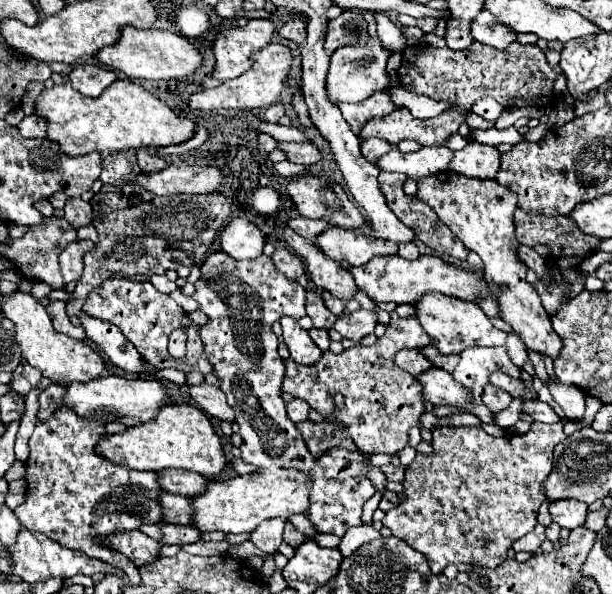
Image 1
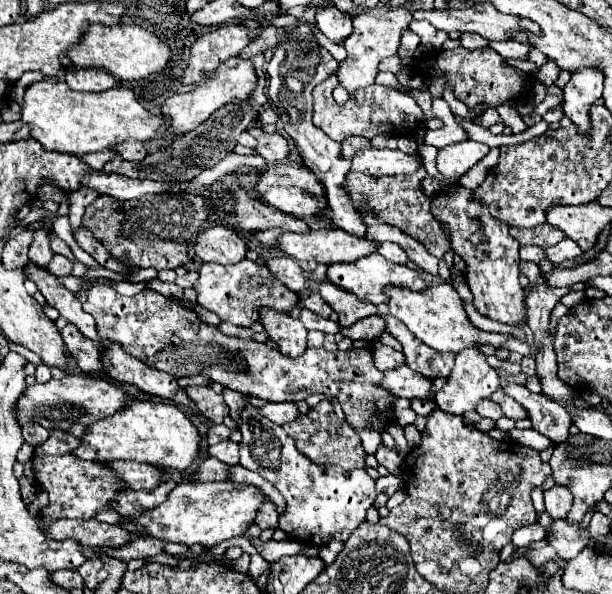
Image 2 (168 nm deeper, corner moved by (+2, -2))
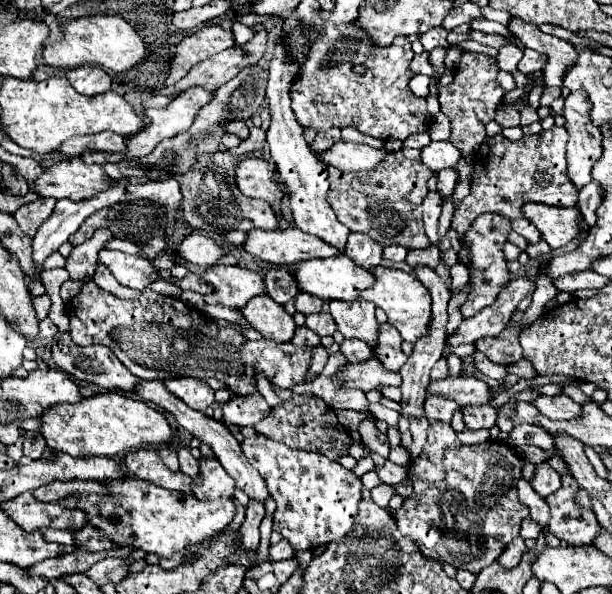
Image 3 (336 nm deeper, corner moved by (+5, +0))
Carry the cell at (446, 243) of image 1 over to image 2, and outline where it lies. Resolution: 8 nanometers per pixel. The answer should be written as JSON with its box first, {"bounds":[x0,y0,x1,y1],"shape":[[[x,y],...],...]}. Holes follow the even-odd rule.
{"bounds":[346,167,450,259],"shape":[[[424,167],[418,169],[418,173],[402,173],[396,177],[368,177],[364,173],[350,171],[346,175],[346,193],[358,213],[374,213],[382,223],[398,227],[402,233],[408,233],[422,243],[430,255],[442,259],[450,247],[450,241],[430,213],[430,197],[422,189],[422,179],[426,175]]]}

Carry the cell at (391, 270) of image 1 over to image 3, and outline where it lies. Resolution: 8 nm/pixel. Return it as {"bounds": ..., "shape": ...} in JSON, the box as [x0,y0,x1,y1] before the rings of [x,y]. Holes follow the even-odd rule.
{"bounds":[295,255,375,301],"shape":[[[337,255],[337,257],[329,257],[329,259],[311,259],[307,263],[299,263],[297,271],[295,271],[295,279],[299,283],[299,289],[303,289],[305,293],[311,293],[311,295],[317,295],[325,301],[329,301],[329,299],[355,301],[355,299],[359,299],[363,289],[367,289],[375,283],[375,275],[369,269],[355,265],[353,259],[349,259],[347,255]]]}

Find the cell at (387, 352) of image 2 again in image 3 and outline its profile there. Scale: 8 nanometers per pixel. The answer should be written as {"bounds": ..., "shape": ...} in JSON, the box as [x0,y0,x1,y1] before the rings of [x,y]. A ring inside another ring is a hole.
{"bounds":[341,339,373,363],"shape":[[[345,339],[341,343],[341,351],[349,359],[349,363],[363,363],[363,361],[369,361],[373,357],[371,347],[361,339]]]}

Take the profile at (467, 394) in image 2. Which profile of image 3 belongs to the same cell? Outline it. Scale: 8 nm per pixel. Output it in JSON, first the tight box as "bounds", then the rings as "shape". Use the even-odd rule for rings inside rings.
{"bounds":[425,395,461,423],"shape":[[[429,395],[425,399],[425,415],[427,415],[429,421],[439,419],[439,421],[447,421],[449,423],[453,413],[457,413],[459,409],[461,409],[459,403],[451,401],[451,399],[445,399],[441,395]]]}

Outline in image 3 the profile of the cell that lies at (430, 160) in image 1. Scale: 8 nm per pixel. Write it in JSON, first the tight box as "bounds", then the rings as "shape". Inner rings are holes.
{"bounds":[323,141,385,171],"shape":[[[339,141],[331,147],[331,151],[323,153],[323,163],[341,171],[367,171],[375,169],[385,157],[385,149],[373,149],[361,143]]]}

